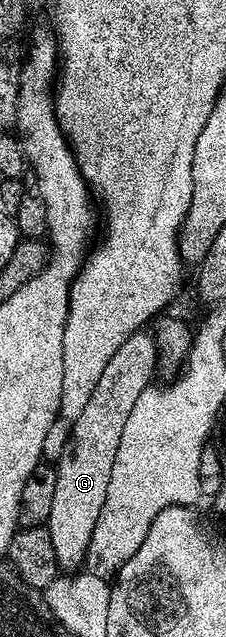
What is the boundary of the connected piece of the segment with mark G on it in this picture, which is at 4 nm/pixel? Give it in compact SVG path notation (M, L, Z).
M138 332L132 334L119 352L111 356L95 392L91 392L79 420L73 422L69 430L69 439L63 448L61 457L56 459L57 480L55 497L51 503L51 516L47 529L51 536L51 545L55 547L57 565L62 571L77 572L82 569L87 548L91 544L91 532L103 512L103 500L107 500L107 484L111 484L111 464L115 464L115 452L123 436L123 427L135 400L154 381L153 370L158 369L157 339L152 333Z

